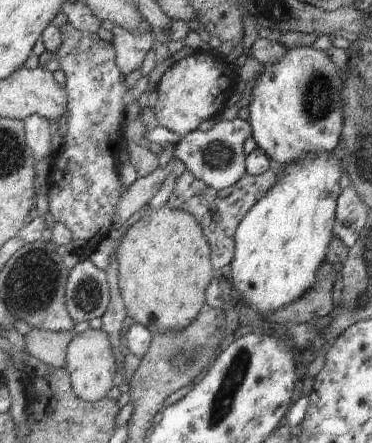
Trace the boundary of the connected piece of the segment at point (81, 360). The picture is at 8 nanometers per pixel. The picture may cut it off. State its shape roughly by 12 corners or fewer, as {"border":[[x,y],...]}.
{"border":[[90,328],[67,346],[74,394],[107,398],[117,371],[107,333]]}

